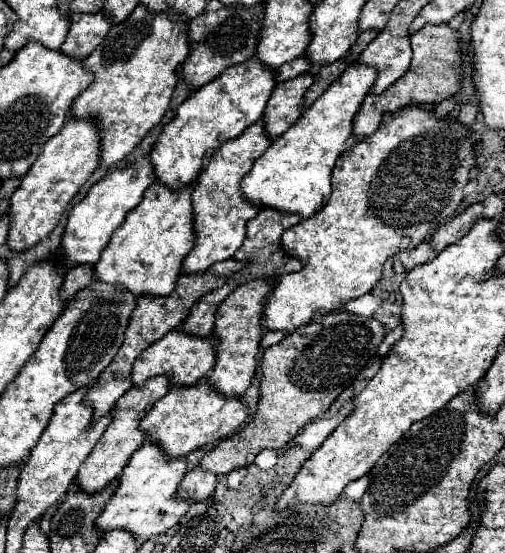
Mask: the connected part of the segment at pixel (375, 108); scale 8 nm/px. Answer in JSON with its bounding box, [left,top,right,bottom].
[354,23,464,137]

